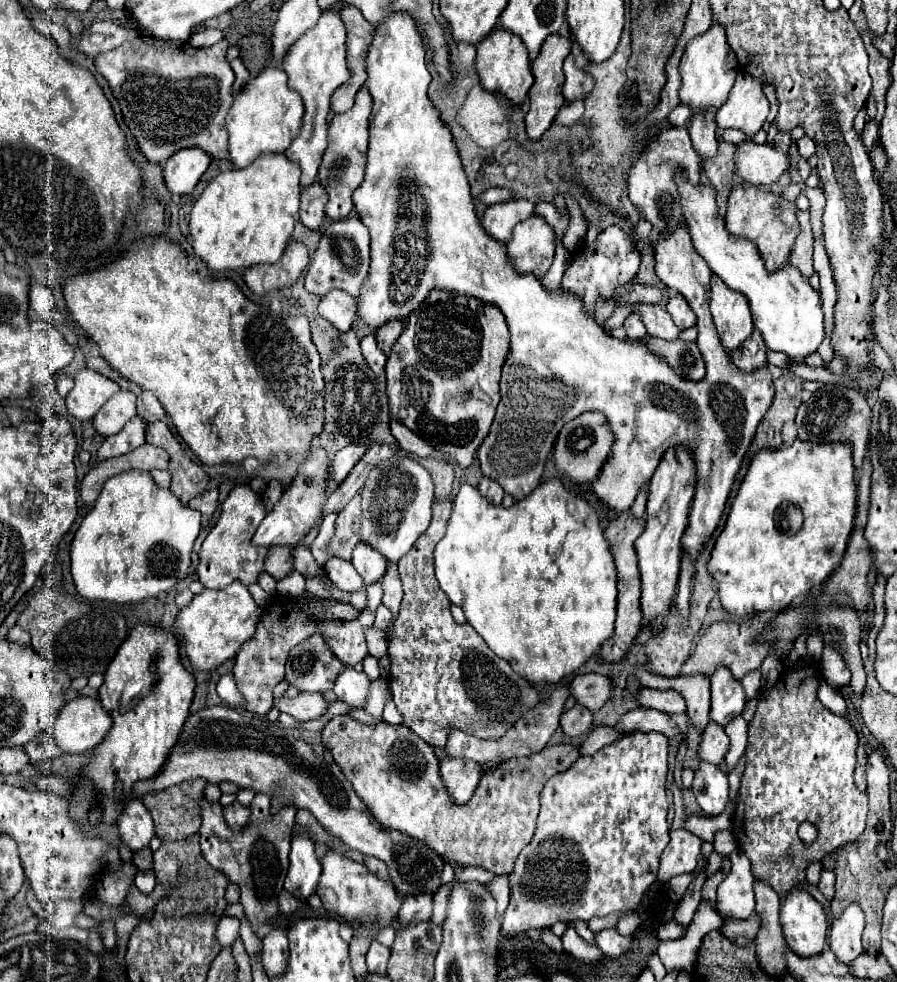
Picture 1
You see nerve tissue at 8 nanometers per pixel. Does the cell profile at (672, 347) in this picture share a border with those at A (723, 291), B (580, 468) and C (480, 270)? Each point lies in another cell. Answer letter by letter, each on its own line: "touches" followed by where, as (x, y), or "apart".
A: apart
B: apart
C: touches (672, 366)

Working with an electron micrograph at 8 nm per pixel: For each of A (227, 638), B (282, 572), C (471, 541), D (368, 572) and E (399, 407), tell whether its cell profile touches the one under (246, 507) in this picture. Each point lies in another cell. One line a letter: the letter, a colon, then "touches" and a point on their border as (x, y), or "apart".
A: touches (227, 586)
B: touches (264, 559)
C: apart
D: apart
E: apart

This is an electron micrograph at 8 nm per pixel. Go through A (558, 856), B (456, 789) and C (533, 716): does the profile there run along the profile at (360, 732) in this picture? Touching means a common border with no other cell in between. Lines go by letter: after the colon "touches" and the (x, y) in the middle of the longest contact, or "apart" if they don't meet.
A: touches (539, 811)
B: touches (450, 794)
C: touches (523, 757)

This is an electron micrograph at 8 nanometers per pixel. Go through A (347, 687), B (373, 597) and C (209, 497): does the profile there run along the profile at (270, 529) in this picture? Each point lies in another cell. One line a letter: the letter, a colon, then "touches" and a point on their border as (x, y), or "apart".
A: apart
B: apart
C: apart

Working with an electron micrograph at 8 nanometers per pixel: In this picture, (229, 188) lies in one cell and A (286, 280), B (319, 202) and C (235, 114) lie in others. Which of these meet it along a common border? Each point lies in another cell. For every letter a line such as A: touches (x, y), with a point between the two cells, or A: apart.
A: touches (274, 262)
B: touches (299, 203)
C: touches (257, 157)

